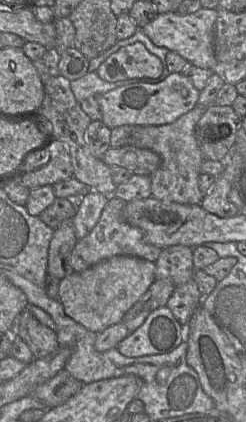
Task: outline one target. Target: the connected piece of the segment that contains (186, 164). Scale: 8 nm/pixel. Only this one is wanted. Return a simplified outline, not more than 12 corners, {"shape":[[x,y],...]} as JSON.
{"shape":[[206,108],[166,125],[111,129],[112,147],[161,158],[155,199],[201,204],[205,158],[195,128]]}

